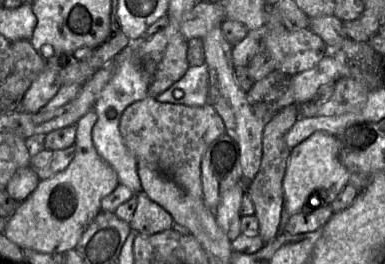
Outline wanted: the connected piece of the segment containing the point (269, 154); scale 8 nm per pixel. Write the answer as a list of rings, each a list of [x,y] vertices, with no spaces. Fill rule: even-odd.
[[[297,104],[289,105],[279,111],[266,124],[262,137],[262,160],[254,178],[249,182],[245,194],[254,204],[255,216],[259,222],[259,235],[264,243],[273,240],[280,232],[281,213],[284,205],[283,178],[285,175],[290,148],[285,142],[285,134],[299,118]]]

